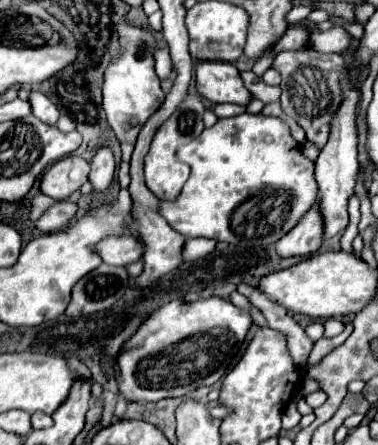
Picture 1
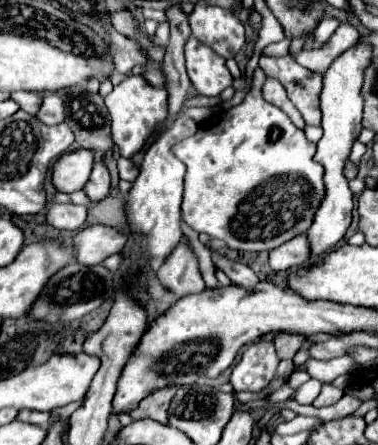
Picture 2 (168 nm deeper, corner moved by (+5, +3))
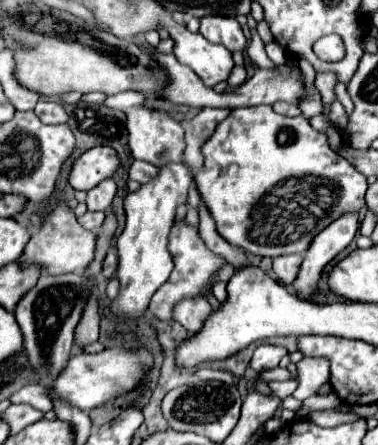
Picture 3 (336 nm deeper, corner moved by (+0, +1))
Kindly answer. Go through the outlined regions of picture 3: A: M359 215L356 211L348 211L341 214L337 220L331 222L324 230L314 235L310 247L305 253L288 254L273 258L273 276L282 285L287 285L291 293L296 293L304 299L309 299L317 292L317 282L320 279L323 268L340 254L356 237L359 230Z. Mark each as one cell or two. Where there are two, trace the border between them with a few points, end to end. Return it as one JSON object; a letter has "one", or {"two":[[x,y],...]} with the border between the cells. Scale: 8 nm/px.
{"A":{"two":[[303,253],[297,275],[288,286]]}}

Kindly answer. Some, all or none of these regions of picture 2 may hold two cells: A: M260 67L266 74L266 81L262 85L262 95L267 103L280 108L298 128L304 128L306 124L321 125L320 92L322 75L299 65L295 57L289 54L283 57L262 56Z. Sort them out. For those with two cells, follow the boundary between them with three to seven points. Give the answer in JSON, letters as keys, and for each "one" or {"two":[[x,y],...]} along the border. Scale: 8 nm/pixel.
{"A":{"two":[[266,77],[273,77],[282,86],[288,99],[306,123]]}}

